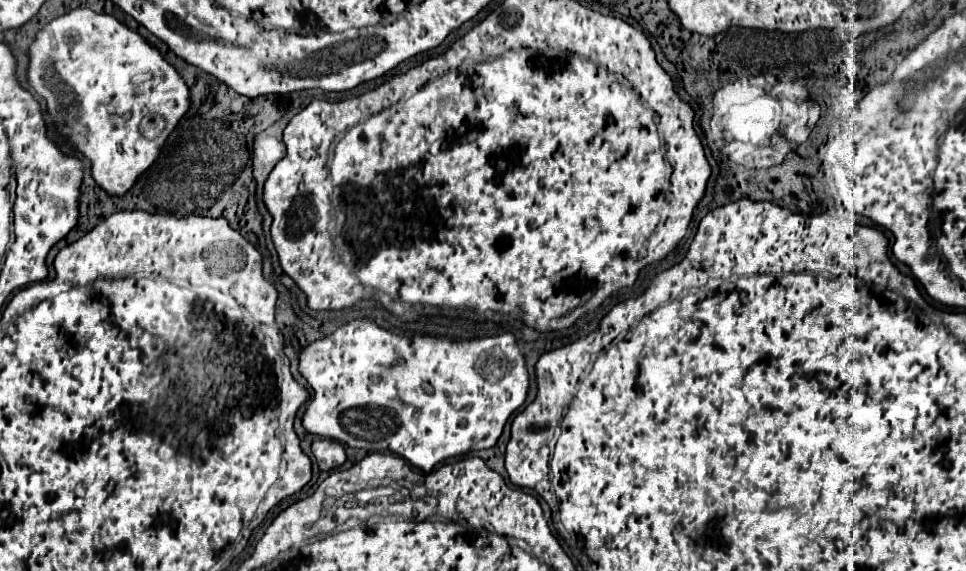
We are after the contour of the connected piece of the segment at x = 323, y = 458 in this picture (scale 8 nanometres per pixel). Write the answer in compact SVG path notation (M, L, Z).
M330 438L314 440L312 442L312 454L318 460L318 468L324 470L324 472L342 466L344 460L346 460L344 446L340 442L336 442L336 440L330 440Z

